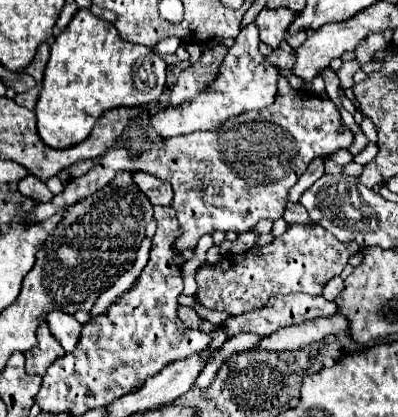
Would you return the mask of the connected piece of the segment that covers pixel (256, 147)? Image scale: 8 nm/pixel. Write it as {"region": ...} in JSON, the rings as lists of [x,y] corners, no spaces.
{"region":[[[281,76],[277,82],[277,98],[271,106],[259,112],[243,112],[239,116],[229,118],[219,130],[211,132],[191,132],[175,138],[165,138],[165,140],[155,140],[143,148],[139,156],[131,156],[129,150],[125,148],[111,148],[107,154],[99,158],[99,164],[89,170],[87,174],[71,180],[61,196],[55,196],[49,204],[37,204],[31,212],[27,212],[27,222],[41,222],[49,216],[55,214],[55,208],[65,208],[73,206],[75,202],[87,198],[89,194],[97,192],[103,188],[107,182],[113,180],[117,172],[145,172],[153,174],[159,180],[167,180],[173,186],[175,200],[173,208],[177,212],[179,224],[181,224],[181,236],[179,236],[179,252],[193,248],[197,240],[203,234],[213,234],[213,232],[249,232],[259,220],[269,218],[277,220],[283,216],[285,206],[287,206],[287,192],[289,188],[299,180],[299,176],[307,170],[307,166],[315,158],[325,158],[331,156],[333,152],[341,148],[349,148],[353,144],[353,130],[343,132],[343,120],[337,110],[337,106],[329,98],[319,98],[307,90],[295,90],[289,86],[289,82]]]}

